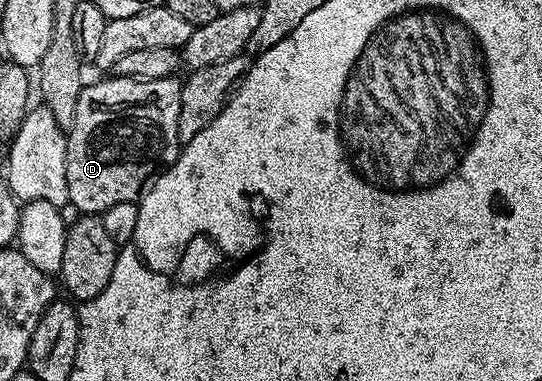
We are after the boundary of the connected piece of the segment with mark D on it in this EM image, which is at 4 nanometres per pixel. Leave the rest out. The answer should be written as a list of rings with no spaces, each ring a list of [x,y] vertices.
[[[112,74],[99,78],[103,79],[96,83],[88,82],[81,97],[77,97],[77,114],[73,116],[73,125],[66,132],[65,181],[69,185],[67,202],[72,208],[76,207],[76,212],[102,216],[113,209],[113,205],[136,202],[155,176],[177,161],[181,150],[179,118],[183,84],[175,77],[134,79]]]

